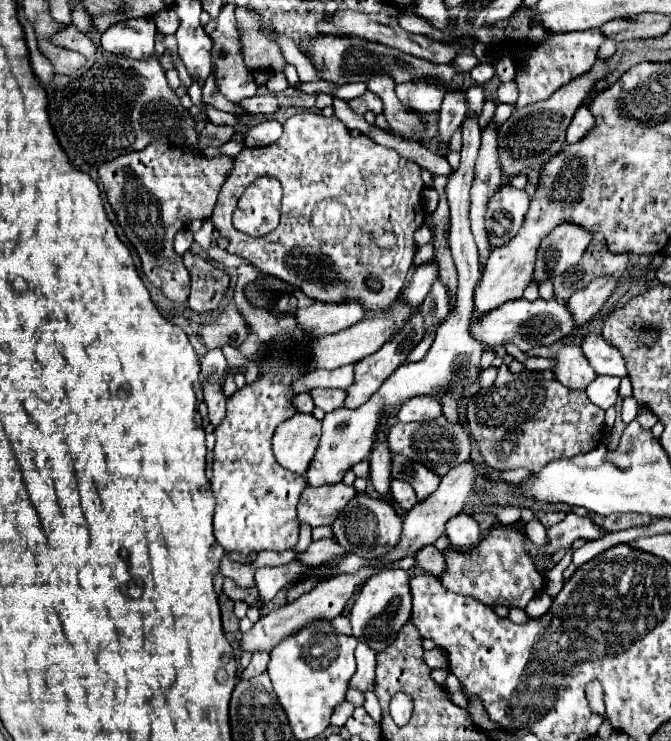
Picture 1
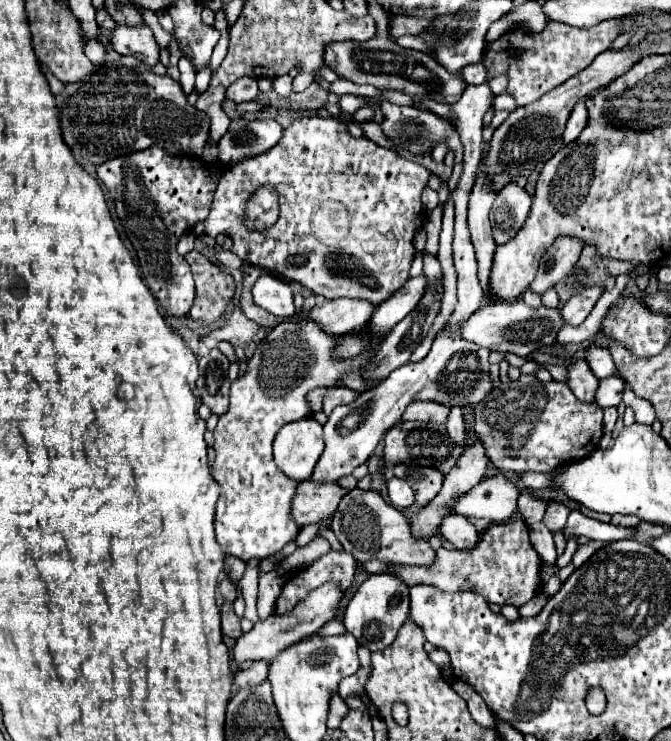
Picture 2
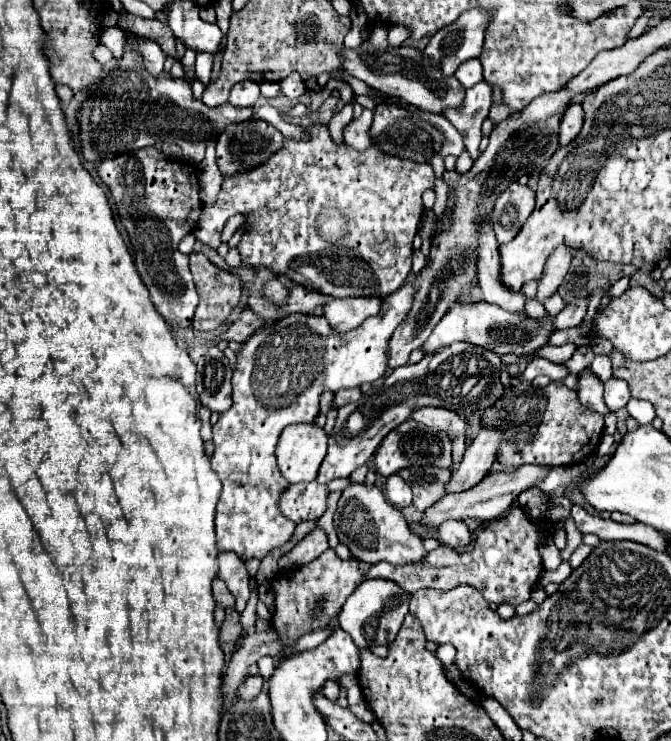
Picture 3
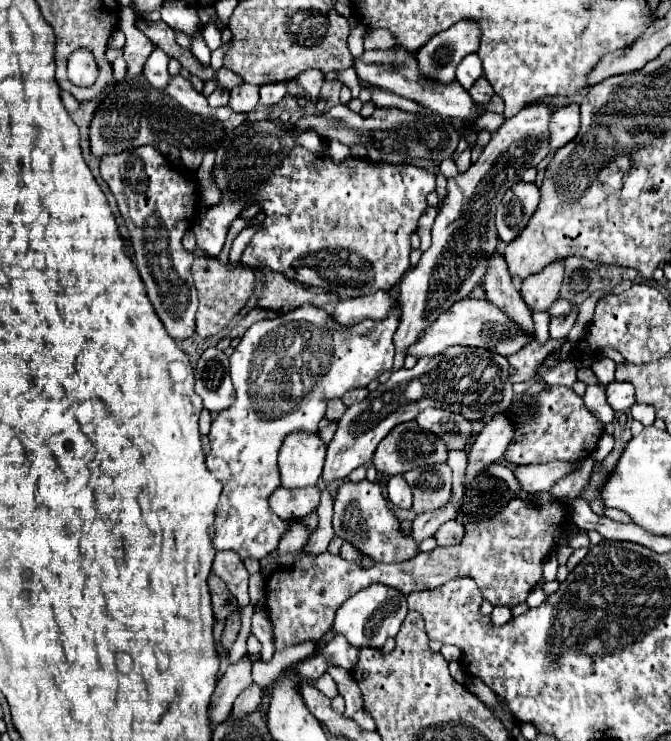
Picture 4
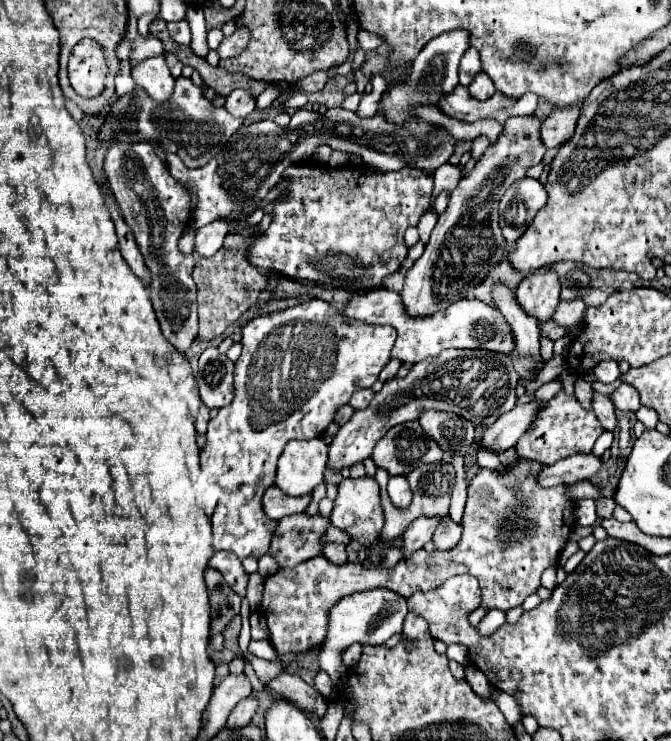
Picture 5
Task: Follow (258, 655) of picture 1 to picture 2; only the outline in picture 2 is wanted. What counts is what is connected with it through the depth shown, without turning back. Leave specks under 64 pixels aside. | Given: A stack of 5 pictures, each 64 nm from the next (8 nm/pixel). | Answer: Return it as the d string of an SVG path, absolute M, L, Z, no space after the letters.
M256 660L252 664L252 668L248 670L240 670L236 676L234 676L234 684L236 686L258 686L268 674L268 662L266 660Z

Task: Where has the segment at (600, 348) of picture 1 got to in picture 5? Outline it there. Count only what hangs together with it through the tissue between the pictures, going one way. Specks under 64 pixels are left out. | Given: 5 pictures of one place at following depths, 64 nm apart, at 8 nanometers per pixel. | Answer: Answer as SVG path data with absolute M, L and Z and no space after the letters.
M606 360L606 362L598 364L598 368L594 368L594 374L596 374L596 378L598 378L600 382L604 382L604 384L612 384L612 382L618 380L618 376L620 376L620 368L618 368L616 360Z

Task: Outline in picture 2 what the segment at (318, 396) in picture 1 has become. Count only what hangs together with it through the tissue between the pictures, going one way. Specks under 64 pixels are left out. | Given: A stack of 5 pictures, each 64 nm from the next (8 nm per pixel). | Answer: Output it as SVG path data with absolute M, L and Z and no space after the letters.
M328 388L324 400L322 400L322 410L326 416L332 413L332 410L340 404L350 404L354 402L358 396L356 390L348 390L348 388Z

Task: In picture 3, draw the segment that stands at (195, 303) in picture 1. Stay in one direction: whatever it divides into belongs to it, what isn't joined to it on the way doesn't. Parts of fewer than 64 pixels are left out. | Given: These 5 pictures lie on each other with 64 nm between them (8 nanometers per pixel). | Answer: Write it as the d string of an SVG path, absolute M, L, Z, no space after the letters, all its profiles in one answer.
M198 252L190 254L190 270L192 270L194 284L196 284L196 290L200 296L200 302L192 316L192 326L196 330L216 330L216 328L224 326L226 318L230 316L230 312L236 308L236 304L240 300L240 292L242 292L240 280L234 274L214 266L204 254L198 254Z

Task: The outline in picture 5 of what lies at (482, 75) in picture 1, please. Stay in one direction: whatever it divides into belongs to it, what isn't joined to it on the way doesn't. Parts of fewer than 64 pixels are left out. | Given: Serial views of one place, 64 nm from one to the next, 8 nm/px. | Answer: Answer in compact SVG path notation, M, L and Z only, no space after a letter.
M470 48L470 50L462 56L462 60L460 60L460 72L458 72L460 84L462 84L462 86L468 86L478 72L482 72L478 50L476 50L476 48Z

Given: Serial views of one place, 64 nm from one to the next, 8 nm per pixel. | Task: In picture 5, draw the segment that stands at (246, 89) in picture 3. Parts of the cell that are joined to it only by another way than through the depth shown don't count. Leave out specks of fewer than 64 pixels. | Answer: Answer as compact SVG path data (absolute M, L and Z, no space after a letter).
M238 88L238 90L232 90L232 92L228 94L224 108L226 108L232 116L246 118L246 116L250 116L250 114L254 112L254 108L256 108L256 98L252 96L250 90Z

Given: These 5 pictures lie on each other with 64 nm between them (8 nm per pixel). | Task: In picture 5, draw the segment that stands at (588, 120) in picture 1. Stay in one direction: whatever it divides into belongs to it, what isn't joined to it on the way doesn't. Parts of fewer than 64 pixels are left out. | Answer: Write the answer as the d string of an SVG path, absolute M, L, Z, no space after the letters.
M564 106L556 108L542 124L542 140L546 148L556 148L568 142L576 130L578 120L578 106Z

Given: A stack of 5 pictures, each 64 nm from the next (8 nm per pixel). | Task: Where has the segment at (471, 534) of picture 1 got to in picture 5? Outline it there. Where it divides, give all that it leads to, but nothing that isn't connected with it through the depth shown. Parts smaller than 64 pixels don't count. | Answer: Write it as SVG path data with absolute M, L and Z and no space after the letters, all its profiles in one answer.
M446 518L438 524L434 532L434 544L438 550L450 550L460 542L460 536L462 536L462 526Z

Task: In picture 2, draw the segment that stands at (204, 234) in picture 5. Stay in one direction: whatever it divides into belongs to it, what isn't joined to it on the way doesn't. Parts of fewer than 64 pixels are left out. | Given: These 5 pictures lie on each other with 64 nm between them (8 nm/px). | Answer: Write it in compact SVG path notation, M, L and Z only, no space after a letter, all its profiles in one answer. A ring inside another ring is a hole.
M318 116L296 118L284 130L282 140L274 148L270 148L270 152L264 152L262 156L250 156L250 160L242 160L242 164L234 164L234 168L226 168L226 172L222 174L222 178L218 182L218 188L216 188L216 194L214 194L214 202L212 202L212 210L210 210L208 218L204 220L204 232L208 236L212 236L212 238L216 238L218 234L230 236L232 242L234 242L232 252L238 254L246 264L252 264L252 266L258 266L258 268L264 268L264 270L270 270L270 272L278 272L286 280L294 280L294 282L310 288L310 292L316 294L316 296L324 296L328 300L334 300L338 296L350 296L350 298L370 300L370 304L378 306L378 304L382 304L382 300L386 300L386 296L392 296L408 280L410 264L412 264L414 254L416 254L414 244L412 244L412 238L414 238L414 232L424 224L424 210L422 210L420 196L422 196L422 190L426 188L426 182L428 182L430 174L432 172L428 168L424 168L424 166L420 166L416 162L404 160L394 150L382 148L382 146L370 142L368 138L352 138L350 132L348 132L348 126L346 124L342 126L336 118L318 118ZM268 182L278 188L278 194L280 194L280 218L278 218L278 222L272 228L268 228L264 232L252 232L252 230L248 230L242 224L244 204L246 204L248 196L258 186L268 184Z

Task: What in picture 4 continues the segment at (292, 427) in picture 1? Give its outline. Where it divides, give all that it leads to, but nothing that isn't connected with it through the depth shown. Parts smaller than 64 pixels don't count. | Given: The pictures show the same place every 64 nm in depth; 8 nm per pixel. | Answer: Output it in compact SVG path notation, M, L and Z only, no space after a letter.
M292 432L282 442L278 466L284 488L314 486L322 474L326 444L318 434Z

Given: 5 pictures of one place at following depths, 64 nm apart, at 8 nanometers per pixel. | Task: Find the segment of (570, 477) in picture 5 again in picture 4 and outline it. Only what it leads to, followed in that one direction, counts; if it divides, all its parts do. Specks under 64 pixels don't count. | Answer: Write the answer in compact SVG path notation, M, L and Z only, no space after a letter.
M576 462L528 464L528 466L518 466L514 470L514 476L522 490L536 494L536 492L548 492L558 478L568 476L574 468L576 468Z

